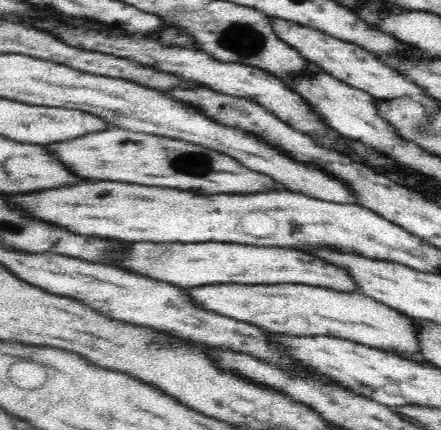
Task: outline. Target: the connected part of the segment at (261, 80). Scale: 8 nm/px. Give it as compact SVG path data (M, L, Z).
M53 24L53 34L59 36L63 42L71 44L71 46L83 46L87 50L97 50L97 52L107 52L107 54L115 54L121 58L131 58L141 62L143 66L155 66L157 70L163 72L173 72L183 80L193 80L193 82L201 82L212 90L221 94L228 94L235 98L244 98L251 102L256 102L265 110L269 111L275 118L284 122L291 129L301 132L305 137L312 138L315 144L327 150L334 150L339 154L349 156L349 144L352 140L337 133L337 130L329 127L325 121L321 120L321 115L312 109L307 101L297 93L295 89L291 89L285 85L282 79L267 74L264 70L245 66L241 63L225 63L213 62L213 58L209 58L203 52L195 52L195 50L181 50L181 48L169 48L169 46L159 46L159 44L151 44L151 42L139 42L139 40L127 40L127 38L107 38L101 34L85 34L79 30L67 30L59 24Z

